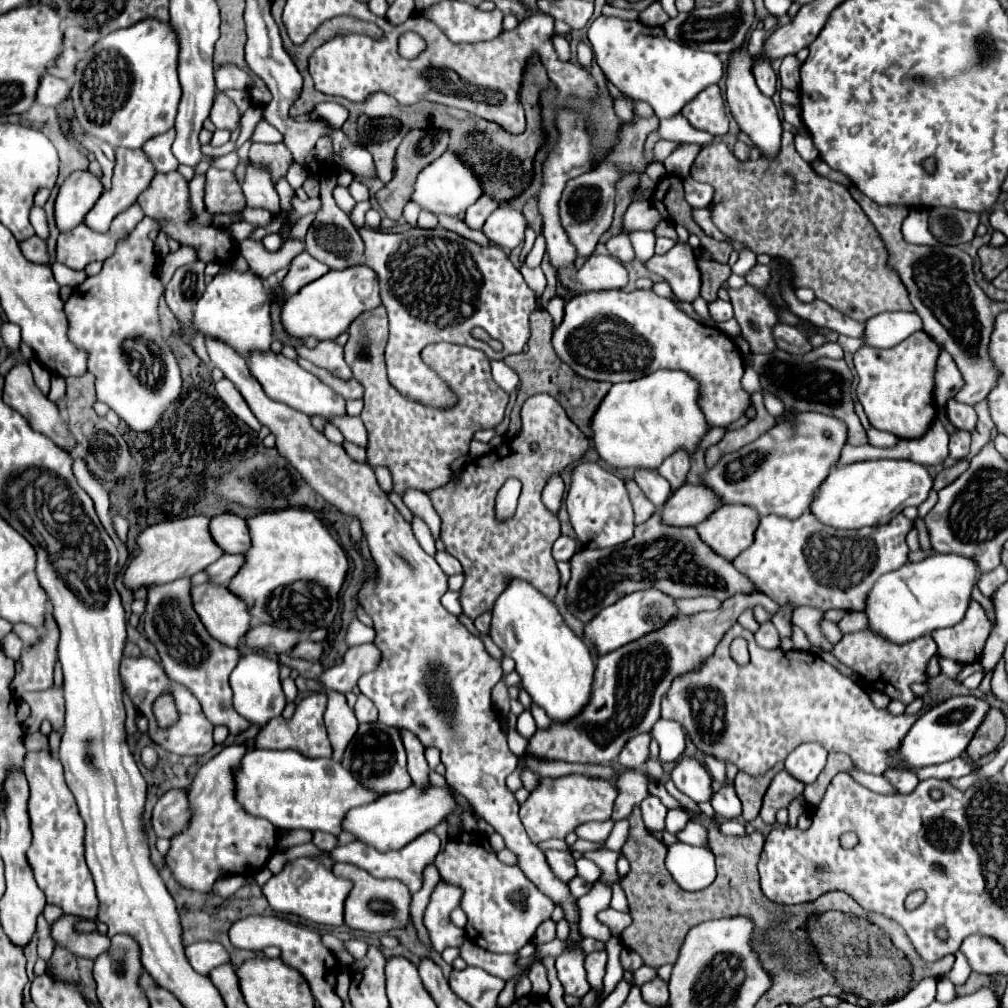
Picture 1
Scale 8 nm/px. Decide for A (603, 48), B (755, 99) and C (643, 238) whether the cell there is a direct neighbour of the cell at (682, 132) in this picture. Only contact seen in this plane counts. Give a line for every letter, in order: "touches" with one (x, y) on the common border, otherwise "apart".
A: touches (671, 115)
B: apart
C: apart

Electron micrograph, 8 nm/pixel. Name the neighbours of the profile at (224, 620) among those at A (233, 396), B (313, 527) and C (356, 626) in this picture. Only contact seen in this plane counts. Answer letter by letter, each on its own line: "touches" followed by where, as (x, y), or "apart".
A: apart
B: touches (242, 601)
C: apart

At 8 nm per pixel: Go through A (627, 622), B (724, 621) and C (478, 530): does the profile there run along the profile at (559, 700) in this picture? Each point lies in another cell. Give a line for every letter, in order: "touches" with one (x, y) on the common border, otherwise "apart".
A: touches (585, 641)
B: touches (585, 701)
C: touches (528, 583)

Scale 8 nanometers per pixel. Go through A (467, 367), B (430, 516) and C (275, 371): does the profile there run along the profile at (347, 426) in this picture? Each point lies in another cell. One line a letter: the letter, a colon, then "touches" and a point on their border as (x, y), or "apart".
A: touches (366, 431)
B: apart
C: touches (338, 417)

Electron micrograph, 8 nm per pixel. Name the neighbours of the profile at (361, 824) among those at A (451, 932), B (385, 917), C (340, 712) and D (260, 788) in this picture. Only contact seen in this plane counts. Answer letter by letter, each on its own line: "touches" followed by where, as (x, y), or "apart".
A: apart
B: apart
C: apart
D: touches (355, 807)

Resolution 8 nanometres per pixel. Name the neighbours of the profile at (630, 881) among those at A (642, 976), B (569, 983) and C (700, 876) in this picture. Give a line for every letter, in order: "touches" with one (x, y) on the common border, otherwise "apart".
A: touches (650, 966)
B: apart
C: touches (682, 887)

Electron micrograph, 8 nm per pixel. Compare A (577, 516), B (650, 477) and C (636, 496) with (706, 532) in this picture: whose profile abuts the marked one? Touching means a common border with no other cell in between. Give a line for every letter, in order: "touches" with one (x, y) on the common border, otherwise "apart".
A: apart
B: apart
C: apart

